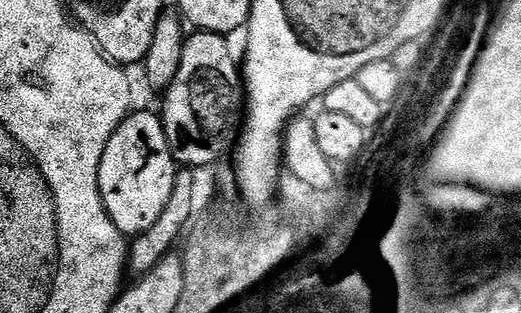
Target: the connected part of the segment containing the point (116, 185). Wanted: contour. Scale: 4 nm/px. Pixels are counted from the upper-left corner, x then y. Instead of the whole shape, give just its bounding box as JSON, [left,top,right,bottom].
[98,110,178,236]

